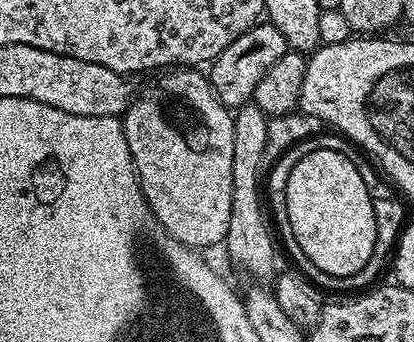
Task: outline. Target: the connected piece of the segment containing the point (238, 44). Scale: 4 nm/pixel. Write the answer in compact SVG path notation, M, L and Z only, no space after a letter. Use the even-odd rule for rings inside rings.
M268 21L254 23L251 29L247 29L247 33L231 41L231 45L227 45L227 49L223 49L223 53L219 53L208 68L210 71L207 71L207 78L218 101L230 109L244 107L252 100L255 85L263 81L263 73L267 73L267 69L271 69L271 65L275 65L275 61L279 61L279 57L283 57L288 50L290 48L283 33L279 33L279 29L275 29L273 23Z

